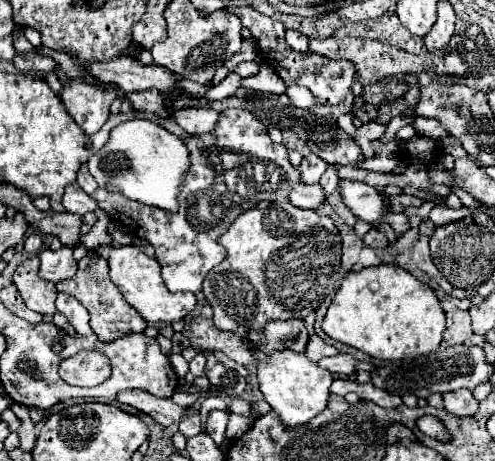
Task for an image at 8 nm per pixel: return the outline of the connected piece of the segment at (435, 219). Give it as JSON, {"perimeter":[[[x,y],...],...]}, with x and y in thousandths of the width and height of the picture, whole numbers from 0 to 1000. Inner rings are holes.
{"perimeter":[[[881,445],[873,458],[869,458],[869,466],[865,466],[865,475],[881,488],[881,492],[889,492],[889,488],[901,488],[901,484],[917,484],[917,479],[929,479],[929,475],[937,475],[937,471],[945,471],[945,466],[954,466],[954,458],[945,453],[945,449],[929,449],[929,453],[909,453],[909,449],[901,449],[901,445]]]}

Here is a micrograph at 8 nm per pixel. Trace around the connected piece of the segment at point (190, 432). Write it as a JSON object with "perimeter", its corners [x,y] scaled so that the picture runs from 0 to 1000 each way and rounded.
{"perimeter":[[[384,896],[384,900],[372,900],[364,909],[364,935],[372,939],[372,948],[392,948],[408,935],[408,922],[404,922],[404,900],[400,896]]]}

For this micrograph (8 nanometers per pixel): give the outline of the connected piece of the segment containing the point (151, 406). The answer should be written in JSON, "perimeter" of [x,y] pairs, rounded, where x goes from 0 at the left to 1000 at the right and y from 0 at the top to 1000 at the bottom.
{"perimeter":[[[271,844],[246,848],[238,857],[238,870],[279,887],[283,896],[303,900],[327,926],[356,918],[376,894],[376,885],[347,874],[347,866],[327,866],[327,861],[303,857],[299,848],[271,848]]]}

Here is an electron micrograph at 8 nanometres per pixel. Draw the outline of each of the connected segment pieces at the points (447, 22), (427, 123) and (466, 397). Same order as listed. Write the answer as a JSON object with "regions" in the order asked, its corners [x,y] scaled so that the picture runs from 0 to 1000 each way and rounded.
{"regions":[[[[885,2],[885,41],[873,67],[857,80],[857,102],[865,111],[881,111],[905,98],[917,72],[917,50],[921,50],[921,33],[917,33],[913,11],[905,2]]],[[[840,256],[834,275],[851,286],[867,286],[867,293],[883,293],[883,304],[901,299],[905,295],[901,282],[879,258]]],[[[925,844],[897,857],[897,887],[921,905],[941,905],[966,887],[966,870],[958,866],[954,848]]]]}

